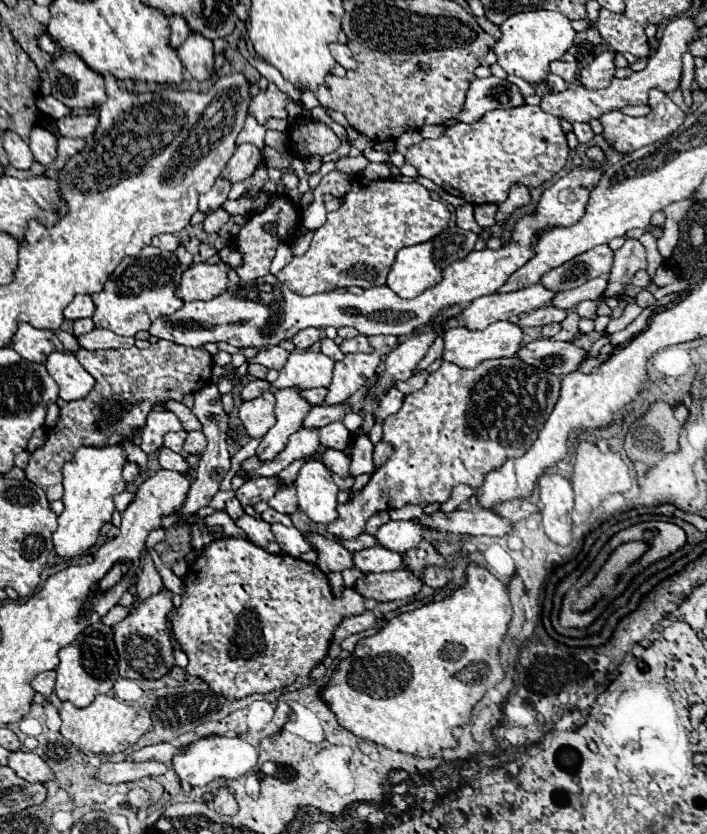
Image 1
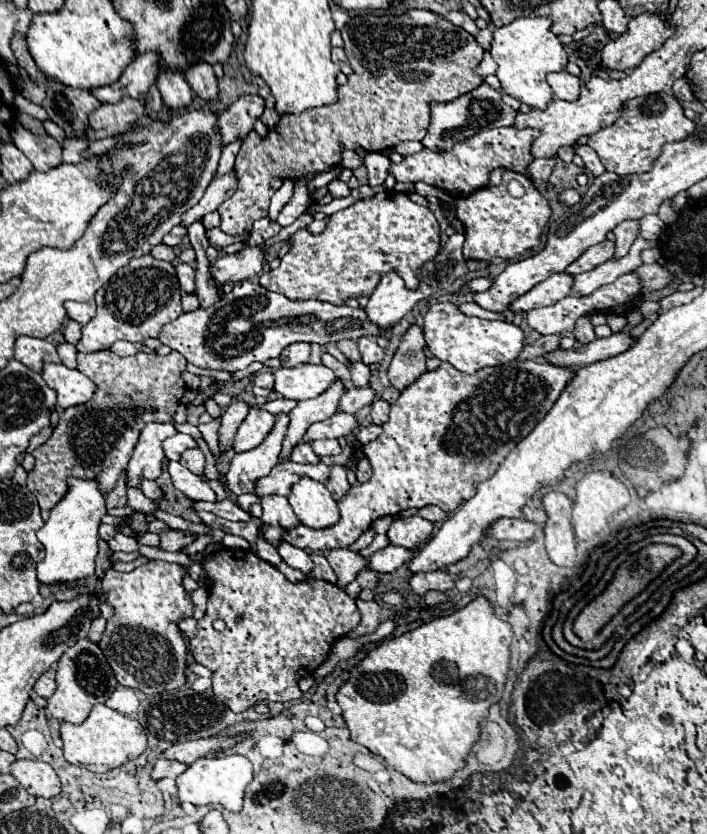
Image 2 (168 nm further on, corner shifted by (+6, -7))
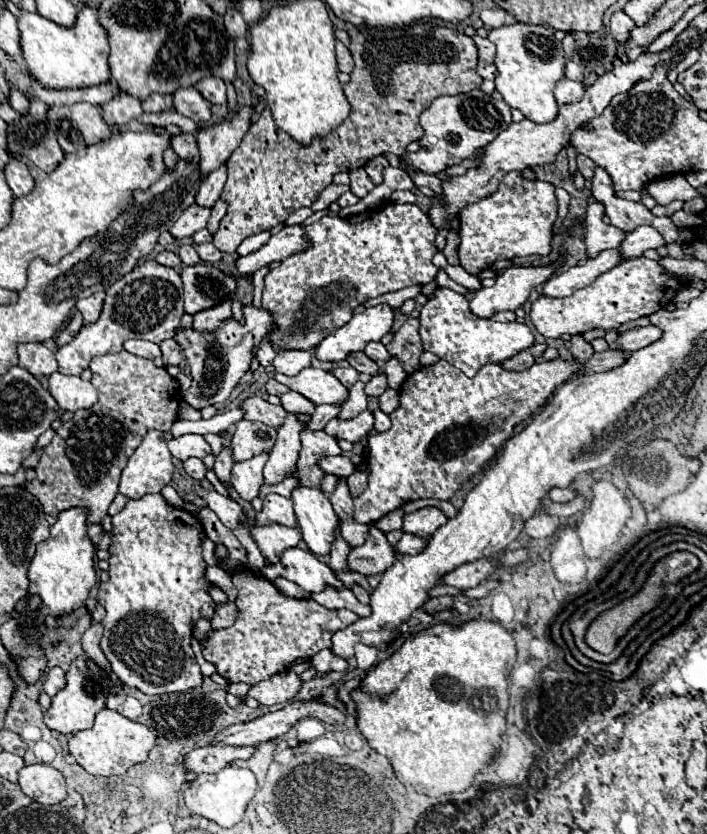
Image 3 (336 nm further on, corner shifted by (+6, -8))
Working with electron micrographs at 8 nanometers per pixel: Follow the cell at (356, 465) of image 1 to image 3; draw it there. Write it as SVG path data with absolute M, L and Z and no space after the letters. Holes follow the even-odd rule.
M375 410L373 416L375 416L375 430L377 430L377 432L385 432L385 430L391 428L391 418L389 418L389 414L385 414L385 412L381 412L381 410Z

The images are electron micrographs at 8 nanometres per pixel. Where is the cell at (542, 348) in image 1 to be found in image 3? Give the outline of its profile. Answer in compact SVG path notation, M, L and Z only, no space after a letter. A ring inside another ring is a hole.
M649 324L645 328L635 328L635 330L629 330L625 334L619 334L617 346L625 352L635 352L635 350L645 348L647 344L653 344L655 340L659 340L661 334L663 334L661 328L655 328L653 324Z

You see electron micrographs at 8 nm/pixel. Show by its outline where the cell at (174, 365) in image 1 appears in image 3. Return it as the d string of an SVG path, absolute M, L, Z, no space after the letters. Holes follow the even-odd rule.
M119 352L119 354L105 354L95 356L91 360L91 372L93 372L93 386L99 392L99 402L87 410L77 410L73 420L63 422L63 426L57 430L55 438L49 446L45 446L43 456L39 458L39 464L35 468L37 478L25 488L43 504L45 514L57 518L59 512L69 508L87 508L87 524L101 524L101 520L107 516L107 508L117 496L119 476L125 468L129 456L135 452L135 448L141 444L141 438L149 430L161 430L169 432L173 422L177 420L177 408L181 402L179 390L173 384L173 378L167 374L165 368L157 368L153 360L135 356L131 352Z

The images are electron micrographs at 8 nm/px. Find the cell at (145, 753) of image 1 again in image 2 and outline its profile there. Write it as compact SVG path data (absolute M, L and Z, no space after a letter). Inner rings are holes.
M241 735L239 737L207 737L207 739L187 741L187 743L175 743L167 751L163 751L161 757L189 765L189 763L197 761L199 757L213 755L217 749L233 747L239 739L241 739Z

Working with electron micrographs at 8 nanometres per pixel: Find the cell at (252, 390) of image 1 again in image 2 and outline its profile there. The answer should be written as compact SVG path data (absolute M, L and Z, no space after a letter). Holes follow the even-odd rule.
M233 401L227 411L221 415L221 429L219 429L219 449L229 451L233 445L233 437L241 421L249 413L249 403L245 401Z

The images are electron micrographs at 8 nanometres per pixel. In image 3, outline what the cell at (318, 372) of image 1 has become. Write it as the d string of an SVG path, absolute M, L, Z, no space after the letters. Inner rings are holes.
M303 368L299 374L295 376L283 376L281 373L274 375L277 382L289 386L291 390L303 394L305 398L309 398L315 404L333 404L339 406L349 398L349 390L331 374L331 372L323 372L319 368Z

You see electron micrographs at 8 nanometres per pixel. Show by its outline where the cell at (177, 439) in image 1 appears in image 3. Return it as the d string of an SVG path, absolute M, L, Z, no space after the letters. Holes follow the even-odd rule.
M185 434L179 438L173 438L169 442L169 450L177 460L187 460L191 456L195 458L205 458L207 454L211 454L211 446L207 444L207 440L199 434Z

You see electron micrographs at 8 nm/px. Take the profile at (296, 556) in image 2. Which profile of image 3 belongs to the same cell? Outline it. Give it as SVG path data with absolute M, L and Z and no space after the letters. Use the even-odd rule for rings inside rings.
M287 548L277 564L263 566L259 574L271 582L283 576L311 594L321 592L325 586L345 588L343 582L335 576L335 572L327 564L323 564L309 550L301 550L301 548Z

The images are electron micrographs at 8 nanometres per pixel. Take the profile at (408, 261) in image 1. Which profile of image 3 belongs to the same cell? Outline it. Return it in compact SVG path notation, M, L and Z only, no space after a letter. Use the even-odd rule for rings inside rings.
M387 304L367 308L329 334L315 350L317 360L321 362L341 362L351 352L361 352L367 342L381 340L393 326L393 310Z

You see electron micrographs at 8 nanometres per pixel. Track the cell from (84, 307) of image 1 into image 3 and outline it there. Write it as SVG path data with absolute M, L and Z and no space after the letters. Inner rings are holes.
M97 292L95 296L87 296L87 298L79 298L77 300L77 310L83 314L87 324L99 320L101 308L103 308L103 300L105 300L105 292Z

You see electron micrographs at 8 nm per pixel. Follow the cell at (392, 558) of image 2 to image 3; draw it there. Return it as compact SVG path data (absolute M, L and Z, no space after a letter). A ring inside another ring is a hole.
M405 532L403 538L399 540L399 544L395 546L395 550L399 554L419 554L423 548L427 546L427 540L421 536L415 536L411 532Z

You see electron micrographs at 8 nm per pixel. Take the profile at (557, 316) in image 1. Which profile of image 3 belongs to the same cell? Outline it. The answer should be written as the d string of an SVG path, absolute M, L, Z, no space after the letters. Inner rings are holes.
M639 256L635 260L625 262L611 268L611 272L601 274L593 284L577 290L567 298L539 296L531 306L531 320L535 328L545 338L559 338L563 334L583 334L593 328L615 330L623 322L637 320L641 316L651 316L659 308L665 308L685 286L685 282L679 276L669 274L657 260Z

